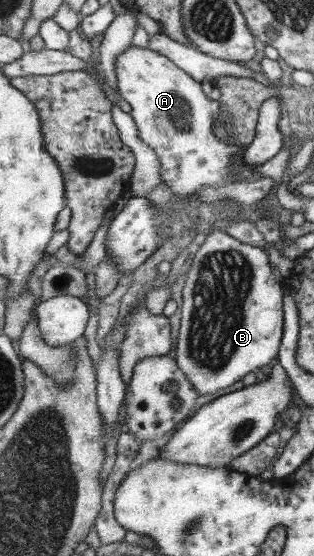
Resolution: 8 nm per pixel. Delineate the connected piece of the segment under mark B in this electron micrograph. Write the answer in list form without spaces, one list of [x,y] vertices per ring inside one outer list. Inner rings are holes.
[[[221,229],[206,238],[191,264],[182,291],[181,323],[175,347],[175,360],[199,395],[225,390],[258,368],[277,359],[285,332],[285,294],[282,282],[263,248],[240,243]]]

